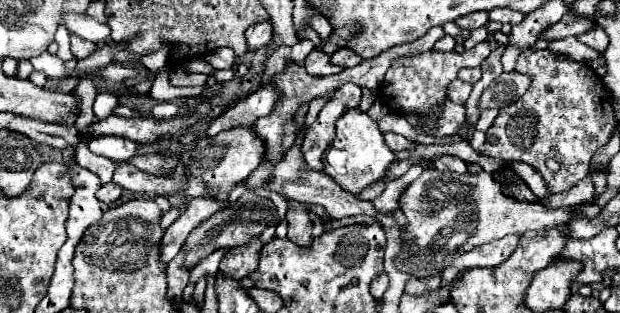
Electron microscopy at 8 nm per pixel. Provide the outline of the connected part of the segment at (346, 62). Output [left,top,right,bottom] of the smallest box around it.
[330,48,362,68]

